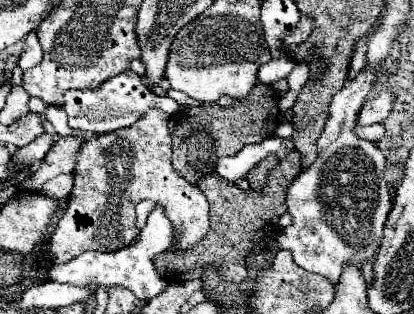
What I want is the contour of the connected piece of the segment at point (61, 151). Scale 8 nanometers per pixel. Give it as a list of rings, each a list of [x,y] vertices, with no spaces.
[[[58,137],[54,145],[50,147],[48,155],[42,159],[42,165],[38,171],[34,171],[30,177],[22,179],[16,183],[18,189],[28,189],[28,191],[40,191],[42,185],[50,179],[54,179],[60,173],[72,173],[74,169],[74,159],[80,149],[80,143],[84,139],[80,137]]]

